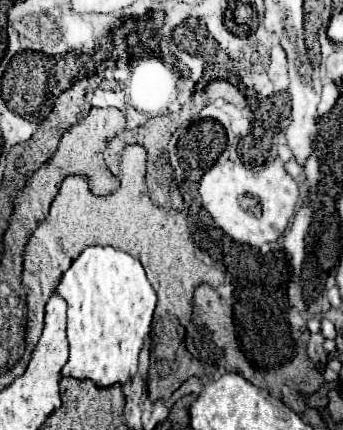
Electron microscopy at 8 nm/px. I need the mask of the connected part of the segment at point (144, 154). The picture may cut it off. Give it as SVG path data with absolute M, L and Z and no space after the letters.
M153 117L153 119L147 121L147 125L137 127L133 131L125 131L121 135L123 141L125 141L125 145L129 145L129 143L139 143L139 145L127 147L123 151L123 159L121 159L121 151L117 151L117 139L113 139L115 141L115 147L111 147L111 149L115 149L115 155L113 155L113 167L115 169L111 167L111 173L113 175L119 173L119 161L121 161L121 187L113 195L97 197L97 195L93 195L89 191L87 181L83 177L79 177L79 175L65 177L63 183L61 183L61 189L59 189L57 197L51 203L48 215L44 221L39 223L39 227L33 231L29 243L27 243L23 260L22 284L25 287L25 291L27 291L27 335L25 335L25 351L27 353L31 351L31 355L33 347L37 345L43 331L45 303L47 303L49 295L55 293L55 287L57 287L61 275L71 267L71 263L83 252L85 247L89 247L89 245L111 245L111 247L121 249L121 251L125 251L125 253L129 253L129 255L133 255L133 257L137 257L141 261L141 265L143 265L143 269L147 273L147 279L149 279L149 283L151 281L151 285L153 285L153 289L157 291L157 297L159 297L150 333L151 367L149 367L147 385L149 385L149 399L151 401L169 399L171 393L175 389L179 389L179 385L191 377L191 375L201 377L204 374L204 364L199 359L195 359L187 351L187 345L185 345L187 329L191 329L191 323L193 323L193 291L201 283L207 283L211 287L223 285L223 281L221 281L221 275L223 273L219 269L215 269L215 267L205 265L201 259L195 257L195 253L193 253L193 241L187 235L187 221L185 221L185 217L181 213L184 208L184 200L173 180L173 168L171 167L171 161L169 162L169 157L175 157L175 143L177 143L181 133L184 131L182 128L176 131L175 129L177 129L177 125L171 123L169 117Z

